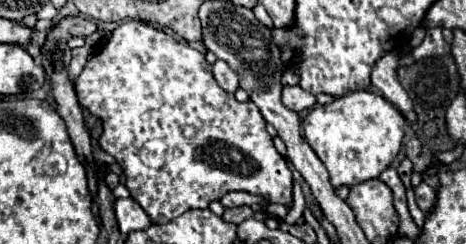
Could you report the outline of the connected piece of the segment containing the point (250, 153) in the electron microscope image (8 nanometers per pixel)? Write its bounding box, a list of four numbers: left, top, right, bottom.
[74,21,292,225]

